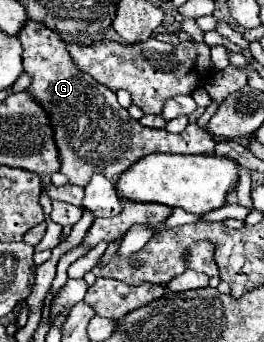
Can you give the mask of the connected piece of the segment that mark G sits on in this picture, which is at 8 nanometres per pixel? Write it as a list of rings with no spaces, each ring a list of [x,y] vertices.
[[[28,19],[18,37],[24,45],[24,71],[32,75],[28,91],[52,119],[60,149],[60,171],[70,179],[70,183],[84,187],[94,173],[102,173],[116,181],[120,173],[150,153],[214,155],[216,141],[206,135],[196,121],[188,123],[180,135],[170,135],[166,129],[148,129],[134,121],[128,111],[118,105],[116,95],[108,87],[98,85],[98,81],[74,67],[64,41],[52,29]]]

